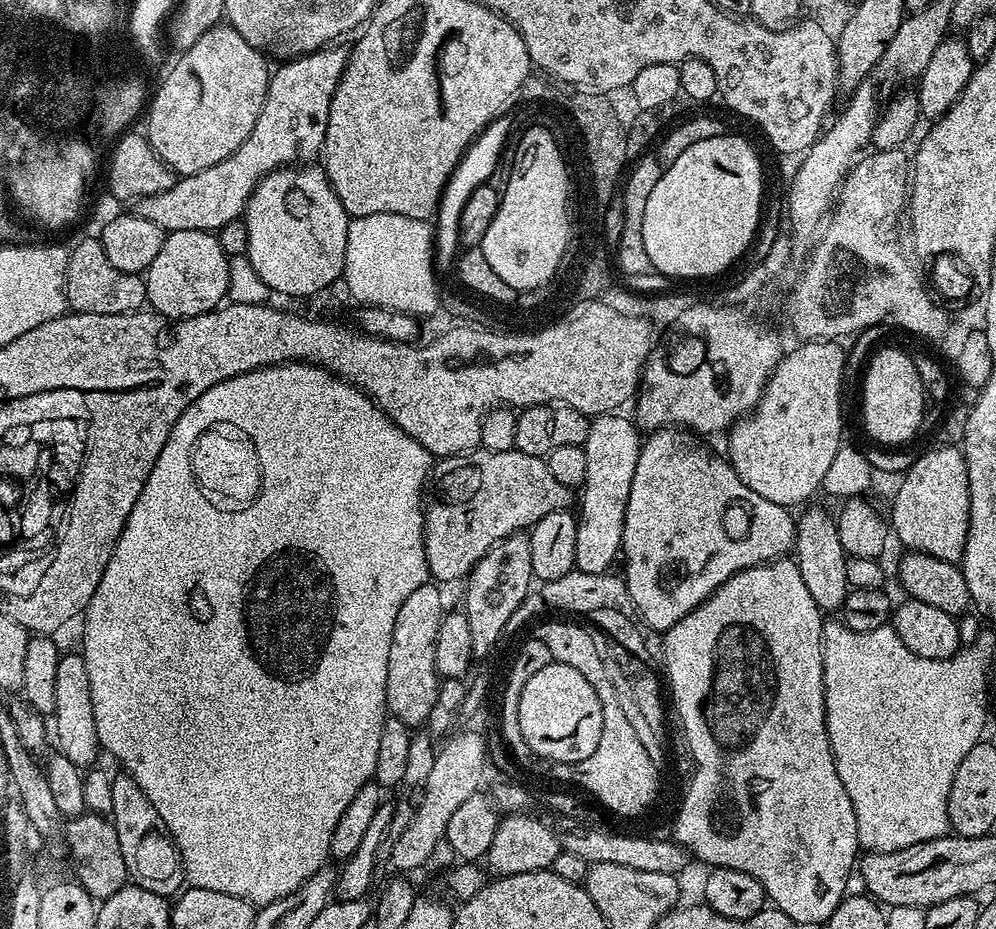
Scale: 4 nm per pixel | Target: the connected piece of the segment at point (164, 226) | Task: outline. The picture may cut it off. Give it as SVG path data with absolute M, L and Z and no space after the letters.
M329 46L320 48L317 52L307 52L304 56L297 56L289 59L280 69L273 71L268 77L268 89L262 110L258 114L258 122L254 122L254 130L222 162L214 166L206 166L206 170L198 170L198 174L193 176L182 176L177 179L170 190L162 194L150 194L135 201L135 215L147 218L154 222L164 233L169 234L174 231L202 230L203 232L215 233L226 222L234 222L241 219L244 214L244 207L248 205L248 199L252 196L252 191L258 186L258 182L269 172L275 172L277 168L295 165L297 162L312 162L321 155L326 138L326 126L330 118L330 102L334 90L344 73L344 67L348 65L350 55L347 47Z

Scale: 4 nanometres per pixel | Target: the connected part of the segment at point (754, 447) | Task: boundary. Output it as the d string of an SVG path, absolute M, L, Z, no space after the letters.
M810 340L797 343L792 353L781 355L778 366L772 371L760 401L747 416L736 421L727 433L727 459L732 469L766 502L774 502L789 510L795 504L804 506L815 492L821 491L826 470L834 454L838 454L844 432L844 412L840 409L840 387L844 384L844 352L836 340Z

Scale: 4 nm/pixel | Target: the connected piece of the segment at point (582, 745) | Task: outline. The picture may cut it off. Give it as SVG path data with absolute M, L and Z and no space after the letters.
M553 662L538 670L538 674L522 686L522 698L518 702L520 733L532 752L552 761L553 765L577 764L590 758L600 741L603 721L594 686L590 686L574 666Z

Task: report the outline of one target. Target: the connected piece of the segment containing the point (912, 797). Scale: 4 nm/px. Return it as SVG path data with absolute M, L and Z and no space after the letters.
M828 618L824 621L824 701L826 702L826 730L834 754L834 766L850 802L854 805L854 818L858 818L858 838L861 849L868 852L893 852L918 842L930 842L939 836L949 835L950 826L944 823L948 807L944 805L944 724L960 724L960 708L968 708L968 692L972 692L972 680L976 680L976 656L966 646L953 654L949 660L922 658L906 650L891 623L878 626L878 630L850 630L843 619Z

